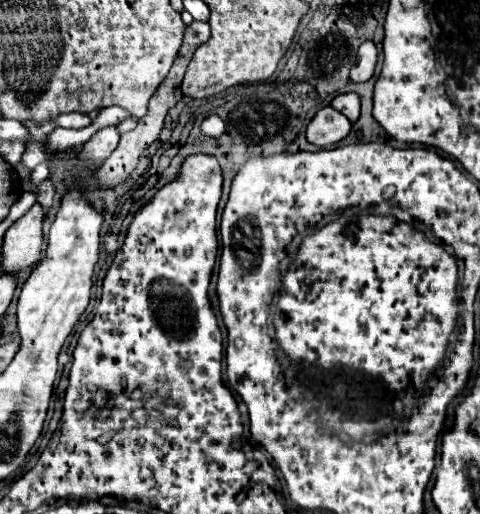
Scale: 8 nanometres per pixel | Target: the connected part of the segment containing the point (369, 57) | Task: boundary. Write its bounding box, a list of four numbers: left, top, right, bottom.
[351,40,377,82]

